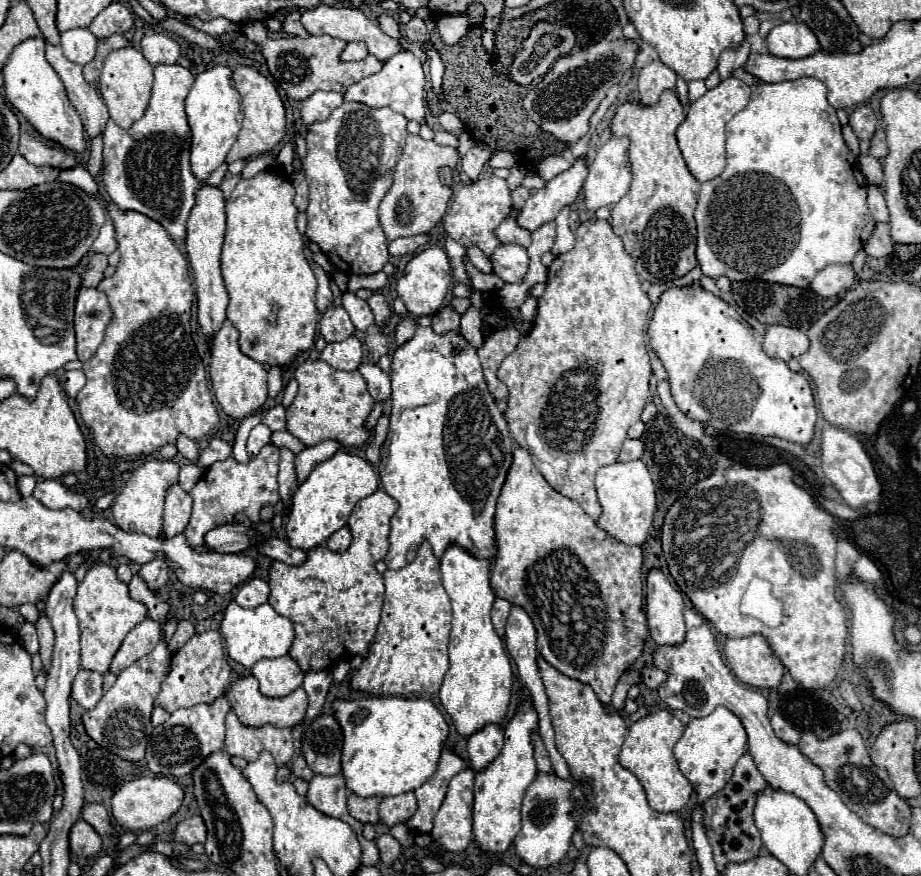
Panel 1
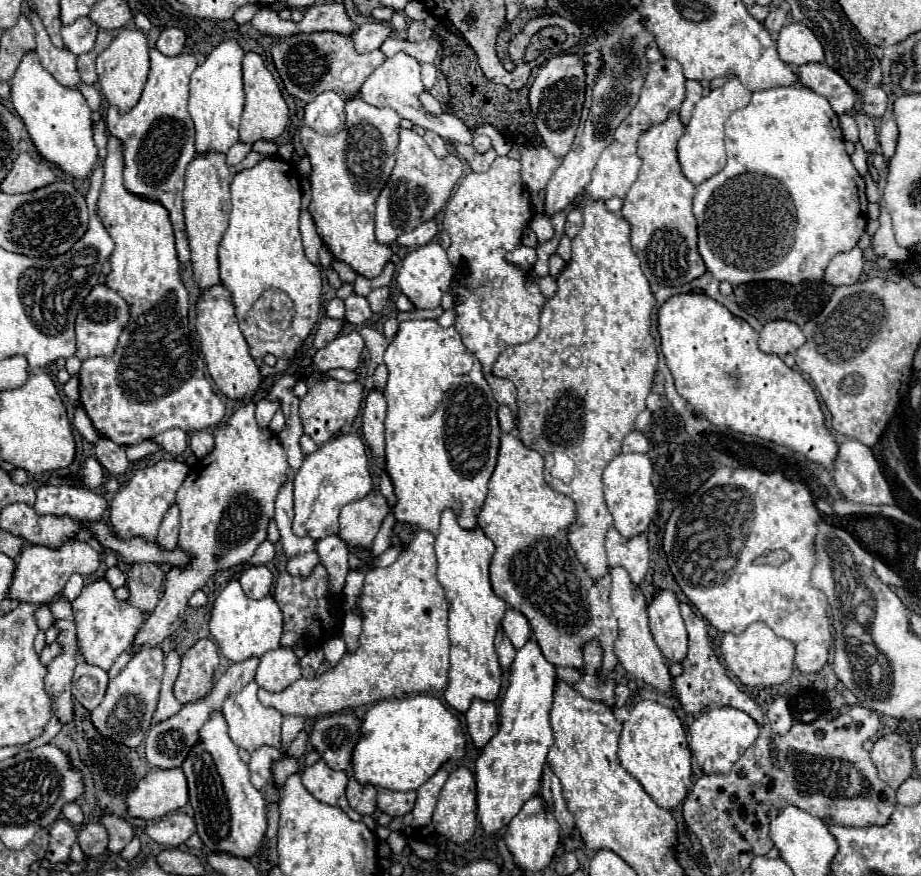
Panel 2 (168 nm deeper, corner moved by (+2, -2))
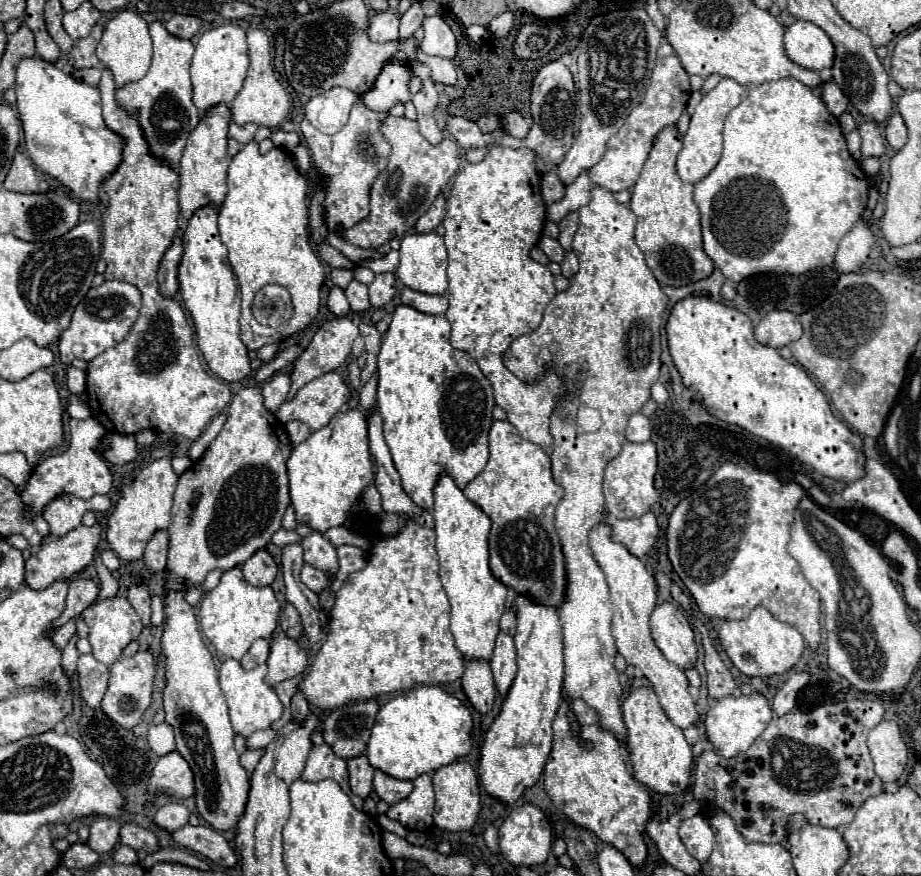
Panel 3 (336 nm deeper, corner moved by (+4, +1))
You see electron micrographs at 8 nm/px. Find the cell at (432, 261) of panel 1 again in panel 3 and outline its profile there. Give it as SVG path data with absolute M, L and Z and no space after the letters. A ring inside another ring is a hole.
M436 232L428 234L406 234L402 238L400 246L400 264L396 268L396 278L418 292L428 292L428 294L444 294L448 288L448 278L446 278L446 266L448 266L448 256L446 256L446 246L444 238L438 236Z

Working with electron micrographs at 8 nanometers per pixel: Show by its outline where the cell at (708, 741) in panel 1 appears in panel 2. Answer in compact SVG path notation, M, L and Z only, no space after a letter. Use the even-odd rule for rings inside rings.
M732 707L708 709L690 725L688 747L692 751L692 759L698 763L704 775L714 775L714 773L726 775L738 761L738 757L756 741L758 733L760 733L758 723L754 723L754 719L748 717L744 711Z

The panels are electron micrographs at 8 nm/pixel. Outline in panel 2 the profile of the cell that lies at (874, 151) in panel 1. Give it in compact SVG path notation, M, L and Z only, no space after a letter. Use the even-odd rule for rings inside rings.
M888 119L888 121L880 127L880 133L878 133L878 143L880 143L878 151L880 151L886 159L890 159L890 157L894 155L896 137L898 137L898 127L896 127L896 123L894 123L892 119Z

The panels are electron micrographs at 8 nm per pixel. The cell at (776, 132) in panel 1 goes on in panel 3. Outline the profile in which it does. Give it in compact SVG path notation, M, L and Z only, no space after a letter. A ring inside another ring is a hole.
M780 78L780 80L764 82L762 86L750 90L748 98L728 114L726 122L722 124L722 158L716 164L716 168L704 180L694 184L694 202L696 202L696 206L700 208L700 214L702 214L704 252L712 258L714 266L720 268L728 280L740 282L740 280L744 280L752 274L760 274L760 272L780 272L780 274L796 274L798 276L798 274L804 274L812 268L830 266L834 262L838 242L848 232L848 228L852 228L852 224L856 224L856 220L862 216L862 212L866 208L868 182L866 182L866 174L860 168L860 164L846 150L846 142L844 142L844 136L842 136L838 118L832 116L826 110L822 98L816 96L808 86L804 86L802 82L798 82L794 78Z

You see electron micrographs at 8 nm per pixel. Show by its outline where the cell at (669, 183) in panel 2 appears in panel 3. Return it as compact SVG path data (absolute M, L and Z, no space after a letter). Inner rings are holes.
M676 126L664 128L664 132L656 136L642 174L632 188L630 200L630 208L638 216L636 244L644 252L648 268L664 286L686 286L708 278L714 270L712 260L702 248L700 212L692 200L694 186L682 182L676 172L676 156L680 148L682 136Z

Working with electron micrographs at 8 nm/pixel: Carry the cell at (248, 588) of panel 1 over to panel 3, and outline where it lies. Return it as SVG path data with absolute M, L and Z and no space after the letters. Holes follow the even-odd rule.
M258 550L242 564L242 572L252 586L270 586L278 574L278 564L268 550Z

